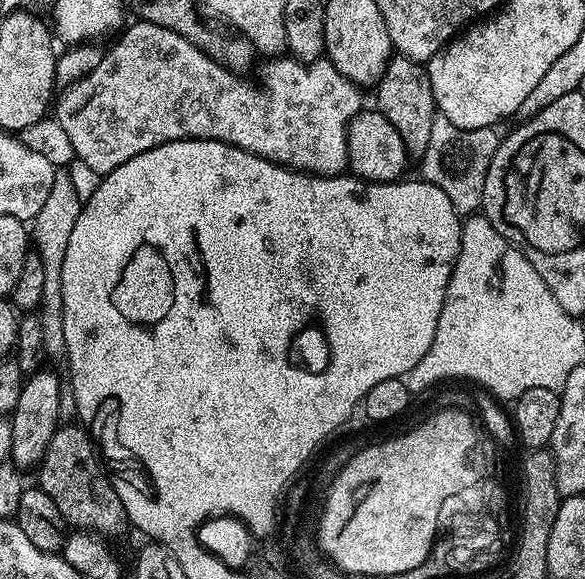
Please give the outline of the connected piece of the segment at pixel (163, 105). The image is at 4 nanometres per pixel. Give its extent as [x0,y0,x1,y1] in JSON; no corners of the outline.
[56,21,363,176]

